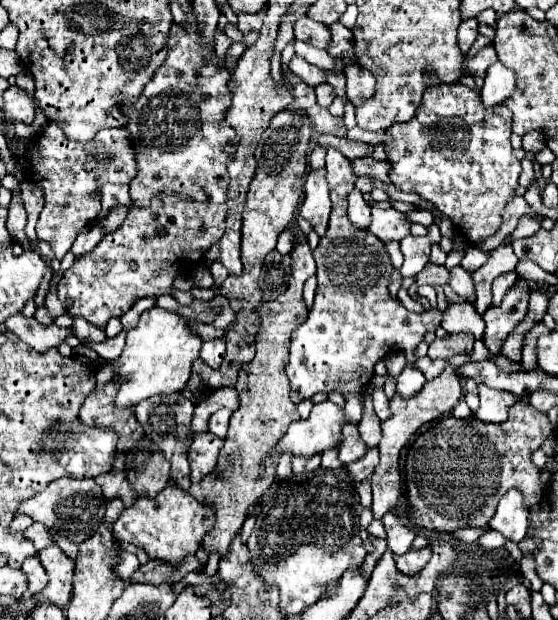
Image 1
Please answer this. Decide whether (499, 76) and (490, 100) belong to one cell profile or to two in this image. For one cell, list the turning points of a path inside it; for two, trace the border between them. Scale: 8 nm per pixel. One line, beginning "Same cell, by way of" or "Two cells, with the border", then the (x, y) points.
Same cell, by way of (499, 89)

